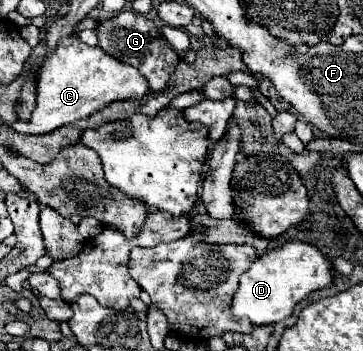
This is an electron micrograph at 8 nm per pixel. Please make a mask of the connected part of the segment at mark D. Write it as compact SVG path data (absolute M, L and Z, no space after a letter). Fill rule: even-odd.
M294 240L294 242L286 242L282 246L276 246L272 250L266 250L262 256L258 256L252 266L240 276L240 288L238 292L234 294L234 300L232 300L232 314L242 318L242 316L248 316L248 320L254 324L254 326L262 326L262 324L276 324L288 316L292 316L294 312L294 306L304 300L310 292L314 290L322 290L322 288L330 288L334 282L334 266L330 262L328 256L324 256L316 246L312 244L306 244L306 242L300 242L300 240Z

